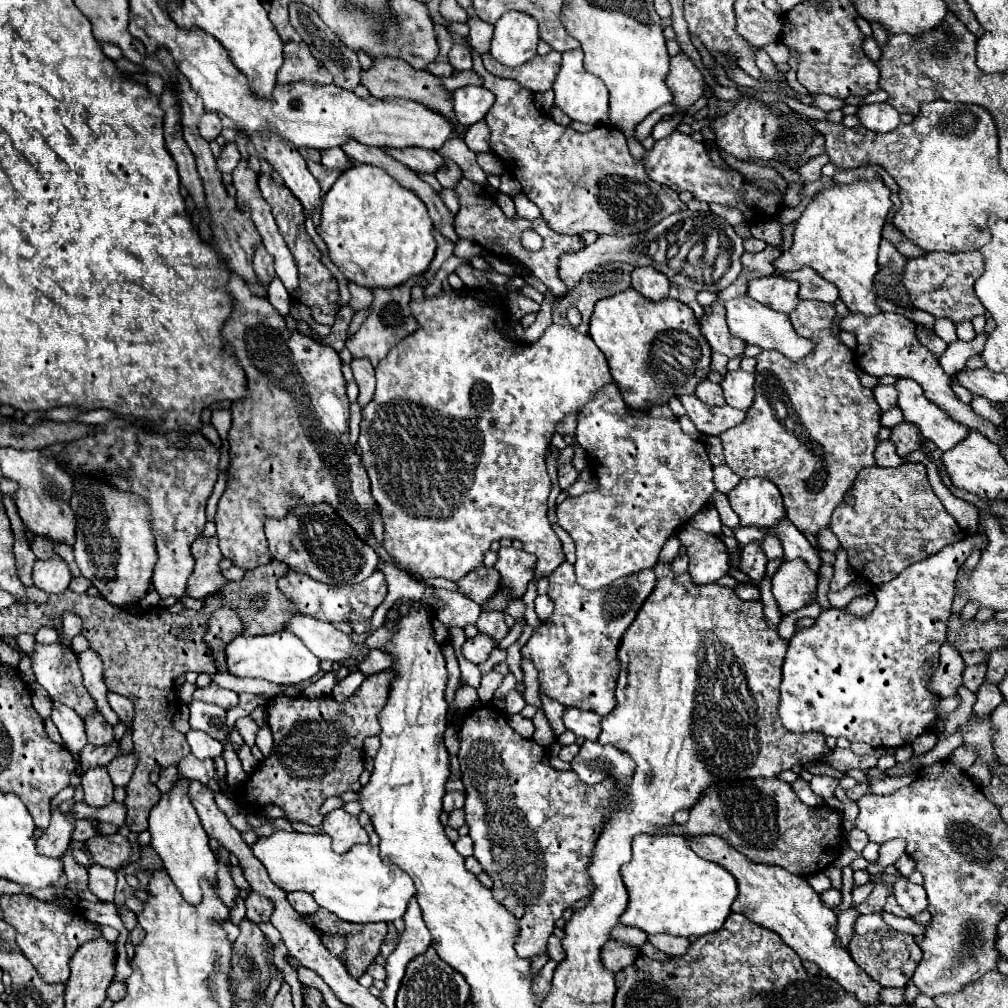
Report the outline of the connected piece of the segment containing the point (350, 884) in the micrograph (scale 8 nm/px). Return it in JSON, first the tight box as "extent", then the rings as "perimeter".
{"extent":[252,830,416,922],"perimeter":[[[278,830],[268,838],[260,838],[252,846],[254,856],[266,866],[268,876],[286,892],[304,890],[314,896],[318,906],[328,908],[332,914],[346,922],[394,922],[404,918],[410,898],[416,896],[412,878],[396,868],[392,862],[382,860],[378,846],[358,844],[350,852],[336,854],[328,834],[300,834]]]}

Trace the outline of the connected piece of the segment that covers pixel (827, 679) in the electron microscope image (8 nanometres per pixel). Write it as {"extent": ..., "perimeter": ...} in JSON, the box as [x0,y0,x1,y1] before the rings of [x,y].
{"extent":[780,534,988,748],"perimeter":[[[968,534],[964,540],[952,544],[952,546],[946,546],[942,548],[940,552],[936,552],[934,556],[922,560],[922,562],[916,562],[912,566],[908,566],[902,574],[898,574],[892,582],[886,582],[886,584],[880,584],[878,586],[878,608],[874,608],[874,612],[868,616],[868,618],[856,618],[856,616],[850,616],[846,610],[838,610],[838,608],[830,608],[830,610],[824,610],[818,620],[816,620],[816,626],[812,628],[796,628],[796,634],[792,636],[790,640],[790,646],[788,646],[788,652],[786,652],[786,658],[784,658],[784,668],[782,668],[782,684],[780,684],[780,720],[782,724],[792,730],[792,732],[810,732],[810,730],[816,730],[816,732],[822,732],[824,736],[844,736],[848,738],[850,742],[866,742],[874,748],[896,748],[896,746],[904,746],[904,744],[912,744],[912,740],[924,732],[928,732],[934,724],[936,724],[936,702],[938,698],[928,692],[926,688],[926,682],[930,680],[932,672],[936,670],[936,666],[930,666],[930,662],[938,662],[940,658],[940,646],[942,642],[946,640],[946,632],[948,632],[948,620],[950,620],[950,608],[952,608],[952,600],[954,600],[954,588],[952,588],[952,580],[956,580],[956,574],[960,570],[960,566],[966,562],[966,558],[970,556],[970,552],[974,548],[980,548],[984,550],[988,544],[988,540],[980,534]]]}

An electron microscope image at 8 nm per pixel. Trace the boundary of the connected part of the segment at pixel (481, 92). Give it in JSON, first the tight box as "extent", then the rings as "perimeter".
{"extent":[452,86,494,128],"perimeter":[[[464,86],[452,94],[454,114],[464,128],[480,122],[494,104],[494,94],[484,86]]]}

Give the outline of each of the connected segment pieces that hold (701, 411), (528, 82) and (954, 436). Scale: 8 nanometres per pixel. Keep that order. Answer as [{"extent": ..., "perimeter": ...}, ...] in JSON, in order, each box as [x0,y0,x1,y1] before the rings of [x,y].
[{"extent":[680,394,746,434],"perimeter":[[[684,394],[680,396],[682,406],[686,408],[686,414],[690,416],[690,420],[696,424],[696,428],[702,434],[722,434],[732,426],[738,426],[740,422],[744,422],[746,412],[744,410],[736,410],[732,406],[708,406],[702,400],[698,400],[694,394]]]},{"extent":[482,52,560,92],"perimeter":[[[548,52],[546,56],[534,56],[532,60],[528,60],[526,64],[518,66],[518,68],[508,68],[500,62],[496,62],[496,58],[488,54],[482,56],[484,66],[488,72],[492,72],[494,76],[500,78],[512,78],[518,84],[522,84],[524,88],[528,88],[530,92],[546,92],[552,88],[554,78],[560,70],[560,52]]]},{"extent":[896,378,968,452],"perimeter":[[[900,378],[896,384],[898,406],[904,412],[904,420],[920,428],[926,440],[932,440],[942,452],[956,446],[968,434],[968,428],[956,424],[944,410],[924,398],[920,384],[908,378]]]}]

